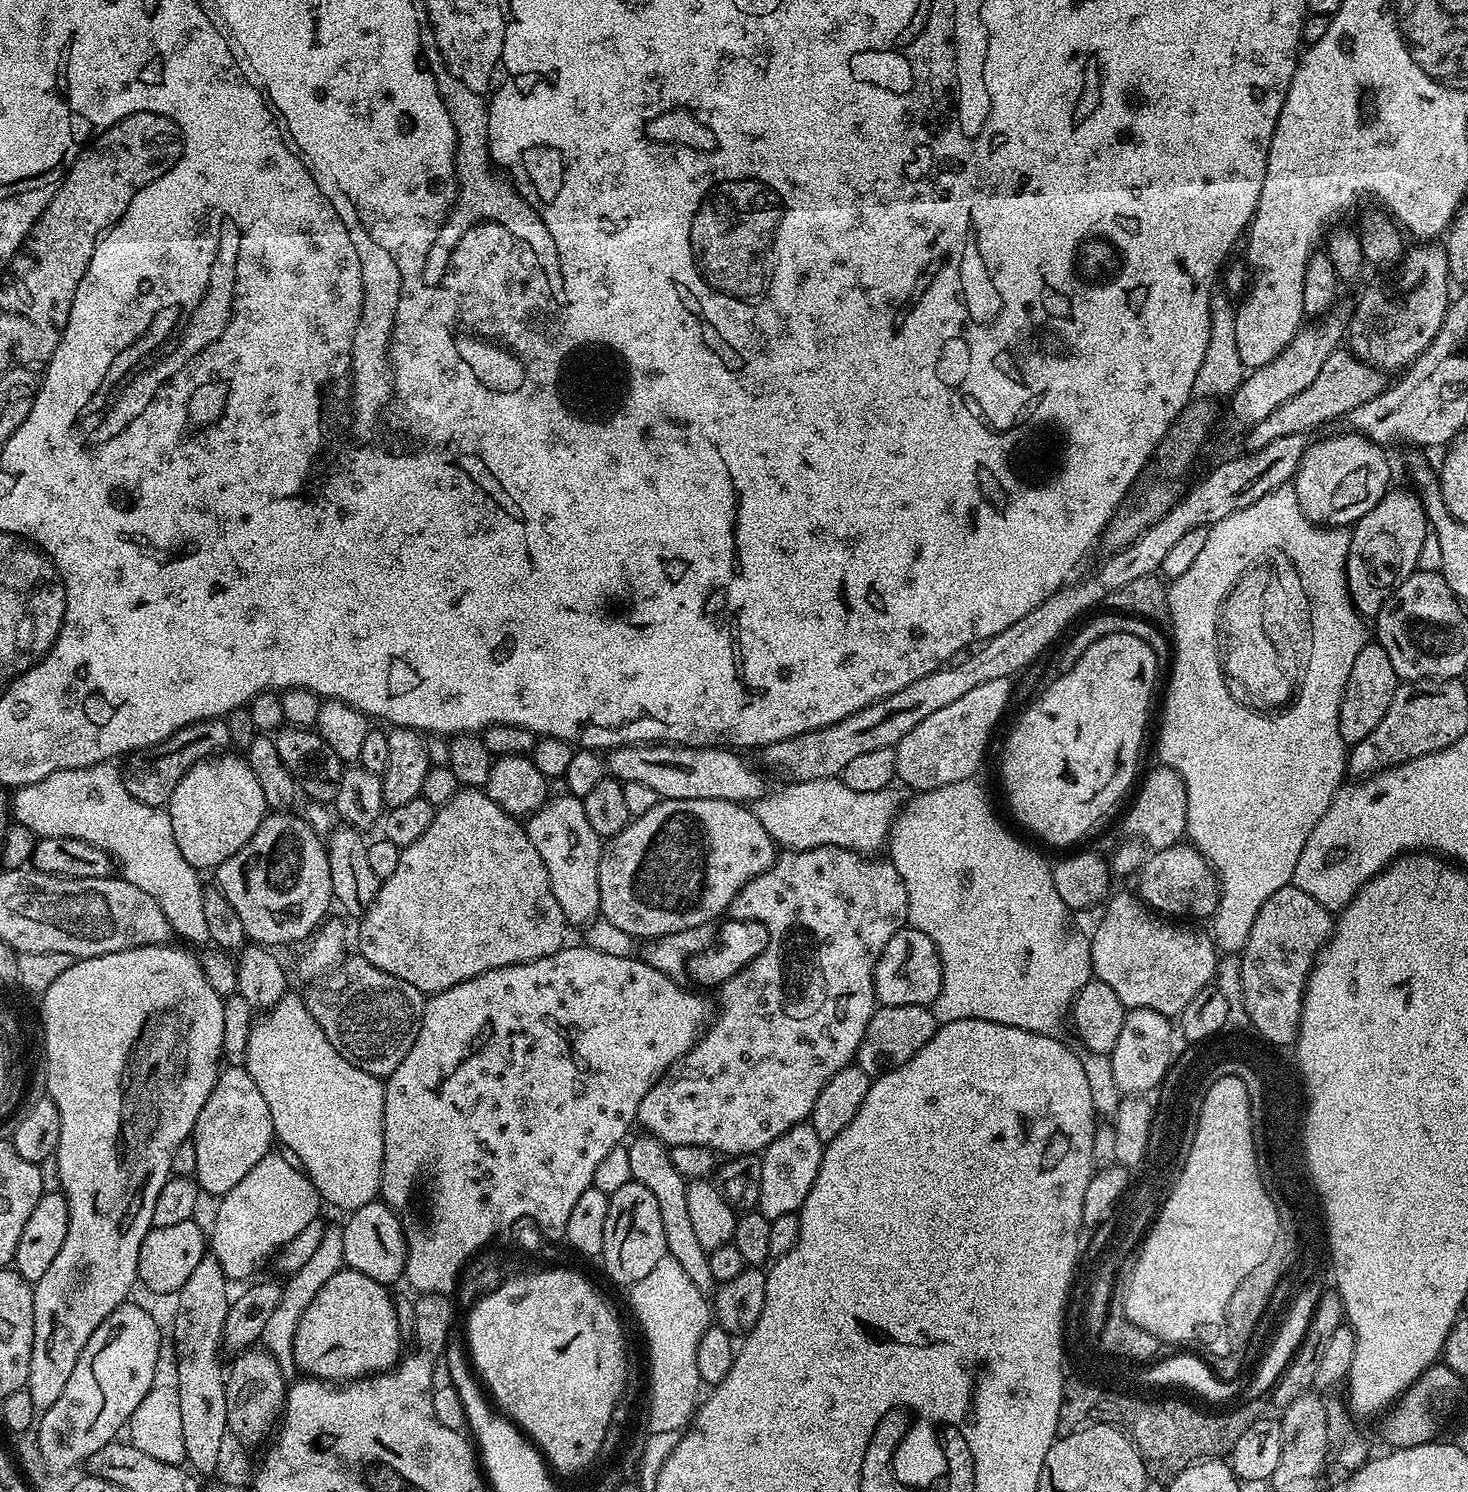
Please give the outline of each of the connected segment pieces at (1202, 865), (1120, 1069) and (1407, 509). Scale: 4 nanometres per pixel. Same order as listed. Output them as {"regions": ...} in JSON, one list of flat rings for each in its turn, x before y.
{"regions":[[[1181,842,1169,848,1153,851,1145,859,1143,866,1140,867,1138,873,1139,880,1139,899,1143,900,1149,908,1163,914,1165,917,1184,918,1180,916,1193,916,1196,920,1206,919,1205,921,1215,917,1216,908,1220,904,1220,882,1216,879,1216,872,1212,865,1208,863,1208,859,1191,843]],[[1130,1008,1125,1011,1122,1031,1118,1034,1118,1046,1110,1053,1114,1066,1114,1082,1124,1094,1148,1094,1159,1089,1164,1081,1164,1076,1174,1063,1172,1056,1172,1032,1174,1036,1174,1024,1169,1017,1158,1014,1158,1010,1149,1008]],[[1389,490,1366,515,1351,525,1350,550,1346,558,1346,574,1348,575,1348,593,1357,612,1365,618,1375,618,1382,606,1394,594,1396,587,1417,571,1422,544,1430,533,1427,516,1421,497,1415,492,1395,492]]]}

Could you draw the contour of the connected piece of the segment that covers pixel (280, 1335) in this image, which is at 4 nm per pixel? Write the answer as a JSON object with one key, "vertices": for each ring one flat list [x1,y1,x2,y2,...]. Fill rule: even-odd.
{"vertices":[[329,1225,318,1242,318,1247,314,1250,312,1257,306,1262,306,1265,297,1272,293,1273,288,1284,284,1284,277,1309,270,1314,269,1321,263,1330,260,1342,261,1345,269,1352,276,1361,279,1362,281,1371,286,1378,293,1377,296,1367,293,1362,293,1340,294,1334,297,1333,298,1322,301,1321,302,1314,310,1306,310,1302,314,1300,314,1296,318,1294,322,1286,326,1284,334,1276,345,1267,345,1251,343,1249,344,1231,339,1226]]}

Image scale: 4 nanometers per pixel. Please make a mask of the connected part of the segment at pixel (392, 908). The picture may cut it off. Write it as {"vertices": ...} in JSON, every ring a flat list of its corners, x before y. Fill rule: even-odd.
{"vertices":[[461,787,449,804,436,809,430,830,418,842,400,849,398,867,390,878,380,881,374,902,359,917,358,924,360,933,355,933,354,944,360,947,359,955,370,966,410,982,425,994,450,990,458,982,486,974,486,970,546,958,566,944,562,906,550,890,546,866,534,850,525,825,479,788]]}

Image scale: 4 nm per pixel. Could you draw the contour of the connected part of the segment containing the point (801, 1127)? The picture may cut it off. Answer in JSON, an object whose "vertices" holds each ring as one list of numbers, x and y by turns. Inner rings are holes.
{"vertices":[[811,1123,795,1124,786,1134,774,1138,770,1146,760,1156,762,1166,762,1182,760,1183,760,1202,758,1210,767,1220,782,1218,782,1214,799,1213,806,1202,806,1194,810,1194,810,1186,814,1186,814,1178,818,1178,818,1170,822,1166,822,1154,825,1141,814,1134]]}

